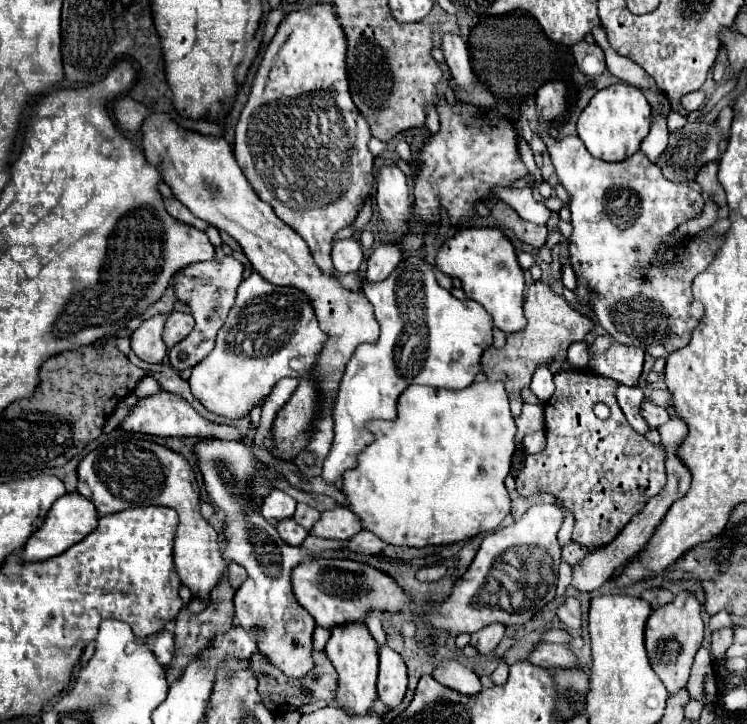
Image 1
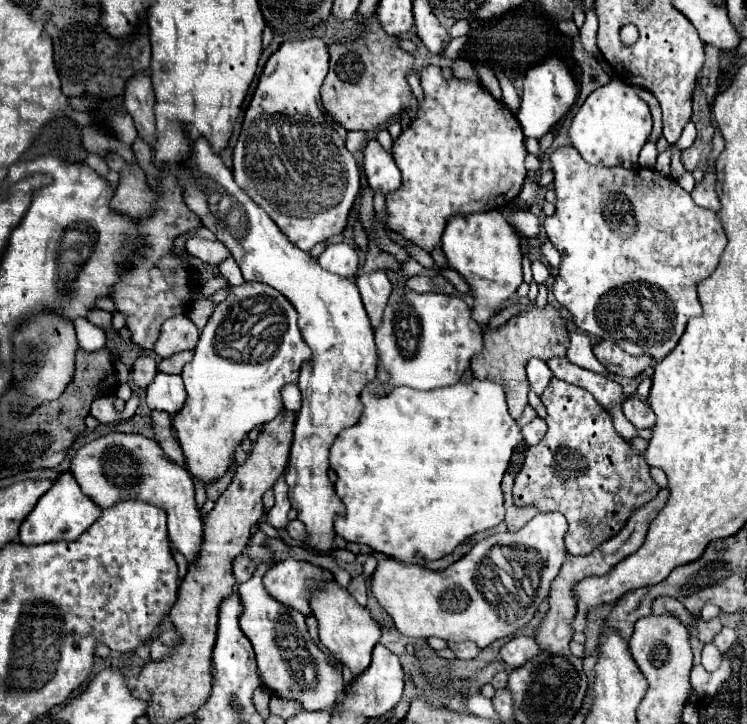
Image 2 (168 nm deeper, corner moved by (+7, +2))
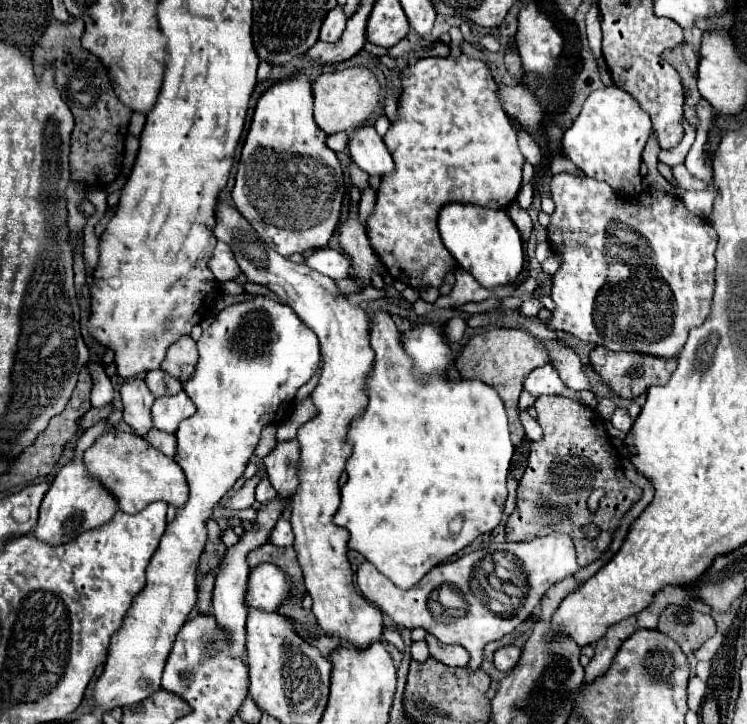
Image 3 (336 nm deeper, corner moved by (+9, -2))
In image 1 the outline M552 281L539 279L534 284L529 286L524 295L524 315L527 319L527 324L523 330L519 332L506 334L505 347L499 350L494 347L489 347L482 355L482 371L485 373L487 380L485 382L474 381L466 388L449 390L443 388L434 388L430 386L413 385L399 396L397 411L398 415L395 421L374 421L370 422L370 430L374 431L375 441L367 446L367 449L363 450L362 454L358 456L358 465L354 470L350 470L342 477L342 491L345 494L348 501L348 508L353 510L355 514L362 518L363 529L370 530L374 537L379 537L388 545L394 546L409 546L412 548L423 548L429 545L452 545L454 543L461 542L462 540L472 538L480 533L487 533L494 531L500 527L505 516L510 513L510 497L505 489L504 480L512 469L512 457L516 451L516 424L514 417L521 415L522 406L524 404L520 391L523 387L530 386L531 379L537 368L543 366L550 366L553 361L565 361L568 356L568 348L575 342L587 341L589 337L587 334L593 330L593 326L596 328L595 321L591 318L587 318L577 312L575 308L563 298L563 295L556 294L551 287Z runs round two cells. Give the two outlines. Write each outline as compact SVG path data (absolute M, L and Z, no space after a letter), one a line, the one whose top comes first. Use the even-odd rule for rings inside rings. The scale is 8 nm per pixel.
M539 279L529 286L524 295L524 315L527 324L519 332L506 334L505 347L499 350L489 347L482 355L482 371L489 381L501 381L508 394L510 412L513 417L521 415L524 404L520 391L530 386L537 368L550 366L553 361L565 361L568 348L575 342L587 341L587 334L596 328L595 321L577 312L575 308L556 294L551 287L552 281Z
M474 381L466 388L449 390L430 386L413 385L399 396L397 404L398 415L395 421L370 422L370 430L374 431L375 441L358 456L358 465L342 477L342 491L348 501L348 508L362 518L363 529L370 530L374 537L379 537L388 545L423 548L429 545L452 545L462 540L472 538L480 533L494 531L500 527L505 516L510 513L510 497L505 489L504 480L512 469L512 457L516 451L516 424L510 412L510 402L505 387L501 381Z

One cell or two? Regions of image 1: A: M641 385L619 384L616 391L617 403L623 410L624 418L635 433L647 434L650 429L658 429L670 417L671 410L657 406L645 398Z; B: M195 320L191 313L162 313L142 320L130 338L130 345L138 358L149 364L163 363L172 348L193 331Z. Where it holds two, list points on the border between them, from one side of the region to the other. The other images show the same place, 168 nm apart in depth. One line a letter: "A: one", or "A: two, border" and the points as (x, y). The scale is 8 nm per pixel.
A: two, border (646, 399), (640, 404), (639, 410), (640, 415), (650, 428)
B: two, border (169, 313), (161, 330), (162, 339), (168, 348)

